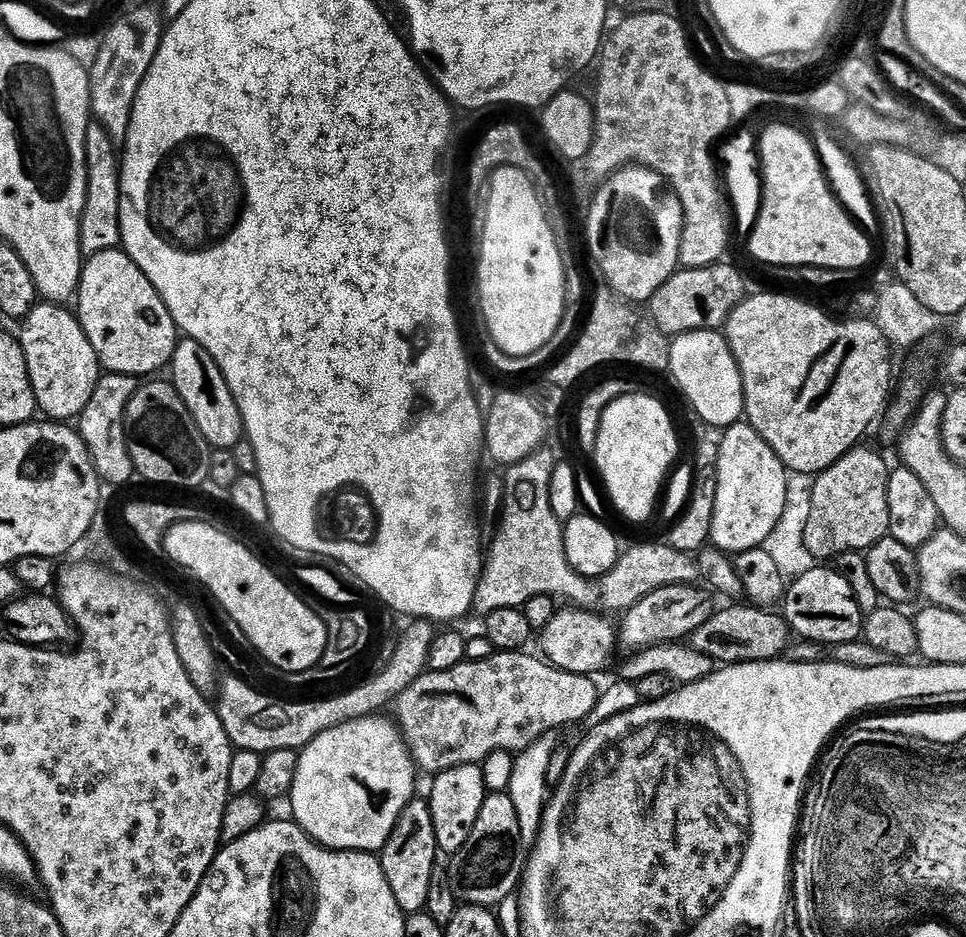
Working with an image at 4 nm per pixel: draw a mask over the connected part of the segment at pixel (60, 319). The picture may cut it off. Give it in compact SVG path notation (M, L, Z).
M37 303L32 313L24 317L22 327L24 329L18 332L18 339L24 357L26 366L30 374L30 382L34 390L37 409L41 413L45 412L47 419L52 422L72 422L81 416L90 402L90 398L96 389L96 383L100 380L102 369L98 354L94 354L94 346L90 346L90 338L82 330L80 321L76 319L67 307L59 303Z

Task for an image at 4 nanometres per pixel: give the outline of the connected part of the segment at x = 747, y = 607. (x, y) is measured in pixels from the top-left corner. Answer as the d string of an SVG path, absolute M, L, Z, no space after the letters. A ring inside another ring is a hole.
M732 602L729 608L724 608L721 612L713 611L711 616L702 626L698 626L690 637L690 647L695 652L706 654L717 665L727 666L730 664L749 664L759 660L775 660L785 655L788 648L788 636L790 629L787 620L776 610L765 610L755 607L747 602Z

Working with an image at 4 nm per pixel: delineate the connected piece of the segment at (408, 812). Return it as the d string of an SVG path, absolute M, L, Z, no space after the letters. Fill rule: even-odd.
M413 798L402 810L390 838L379 853L380 865L398 898L398 906L406 914L421 911L430 894L431 875L438 869L438 849L434 834L434 820L428 809L427 799Z

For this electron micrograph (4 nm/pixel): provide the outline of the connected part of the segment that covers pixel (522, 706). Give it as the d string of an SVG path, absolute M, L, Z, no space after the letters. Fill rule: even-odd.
M527 651L501 652L485 660L469 659L454 666L454 670L425 671L400 695L398 727L413 761L421 773L445 772L454 766L483 765L484 760L495 752L519 754L556 728L567 724L587 721L601 695L592 676L583 676L556 668L539 655L527 656Z

